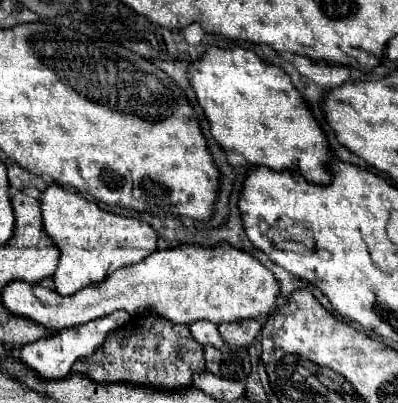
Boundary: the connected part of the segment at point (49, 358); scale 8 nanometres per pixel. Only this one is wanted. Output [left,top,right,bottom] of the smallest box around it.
[19,310,129,380]

